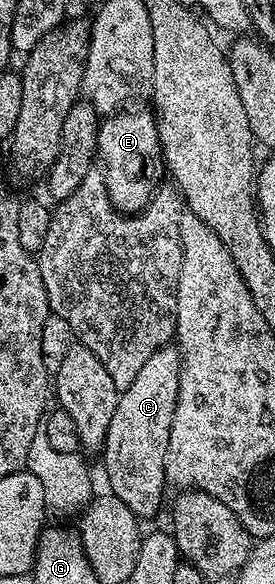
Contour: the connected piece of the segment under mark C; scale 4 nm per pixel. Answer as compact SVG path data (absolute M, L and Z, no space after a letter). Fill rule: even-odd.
M173 343L159 347L159 351L143 363L131 387L120 390L115 415L111 415L111 427L107 427L103 458L105 473L109 476L108 488L114 497L123 499L139 519L155 516L167 492L167 443L171 439L171 423L179 399L180 374L180 349Z

